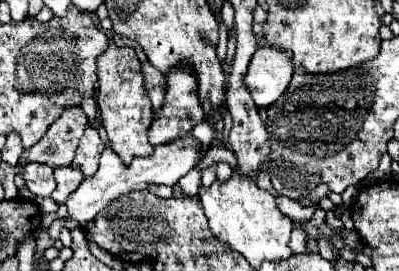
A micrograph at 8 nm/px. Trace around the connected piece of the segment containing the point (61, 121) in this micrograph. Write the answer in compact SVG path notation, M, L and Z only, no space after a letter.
M68 107L50 125L50 129L40 139L40 143L36 143L32 149L22 153L22 159L26 159L26 163L30 161L46 163L53 169L68 167L74 159L78 139L82 137L86 125L88 125L86 113L80 107Z

